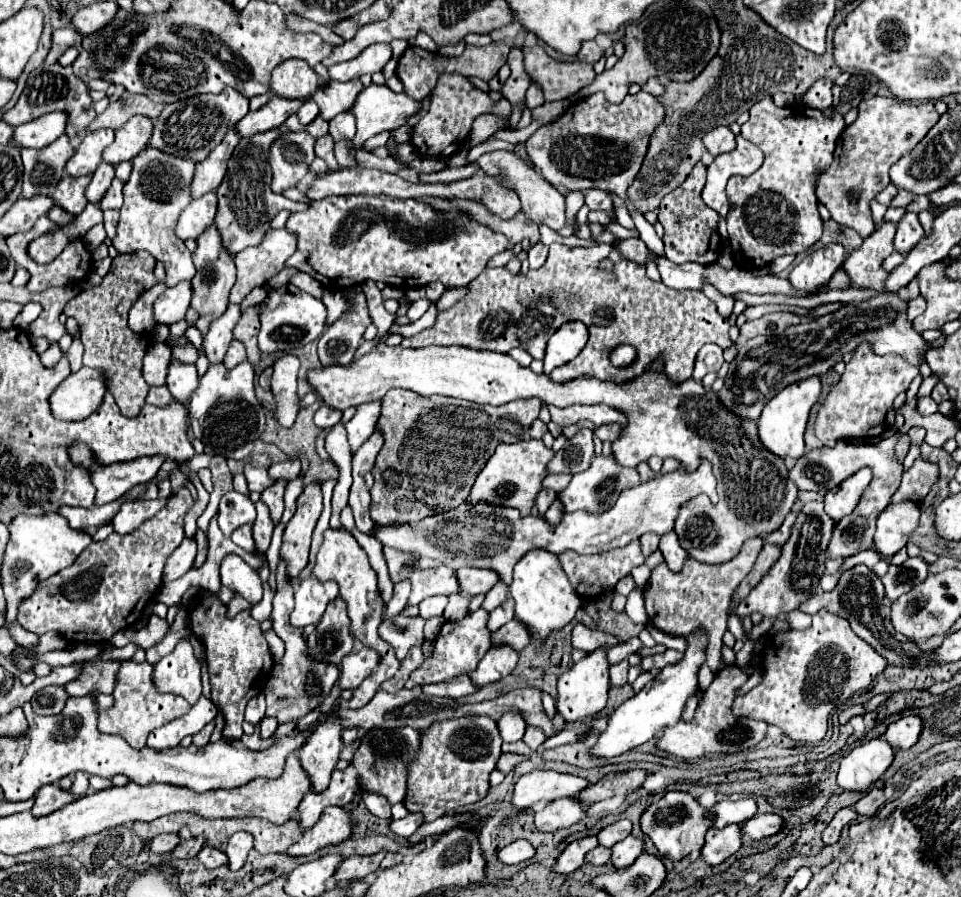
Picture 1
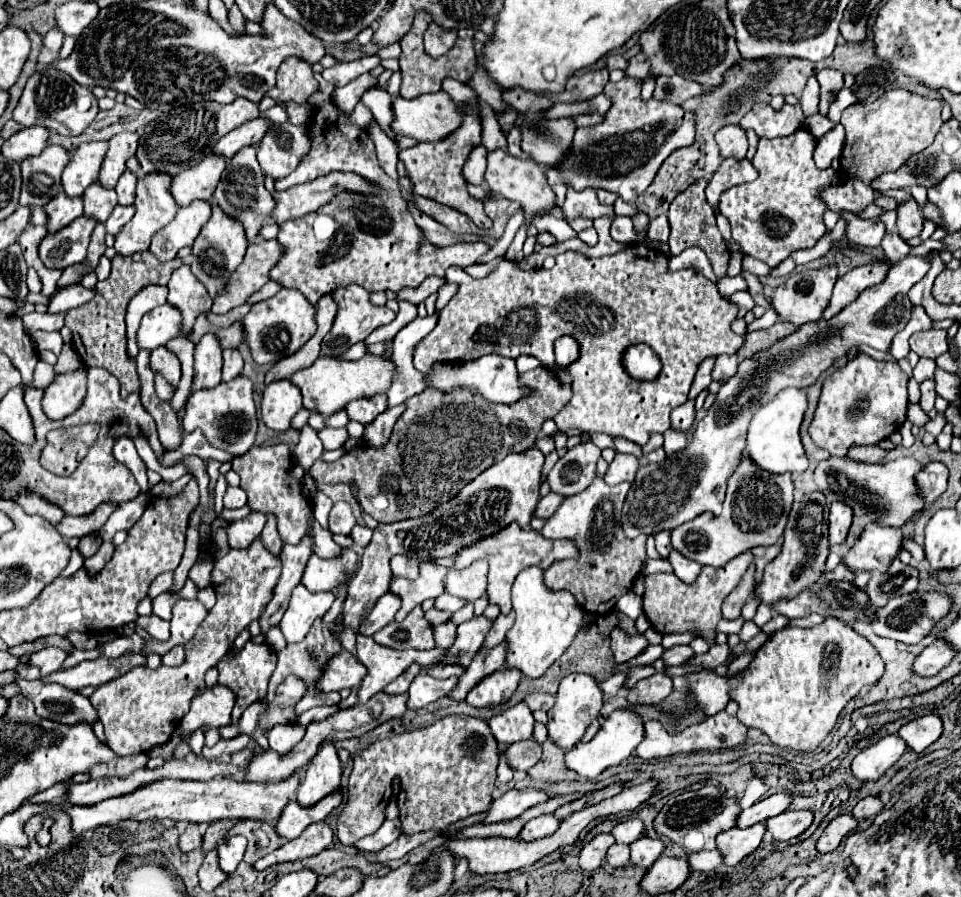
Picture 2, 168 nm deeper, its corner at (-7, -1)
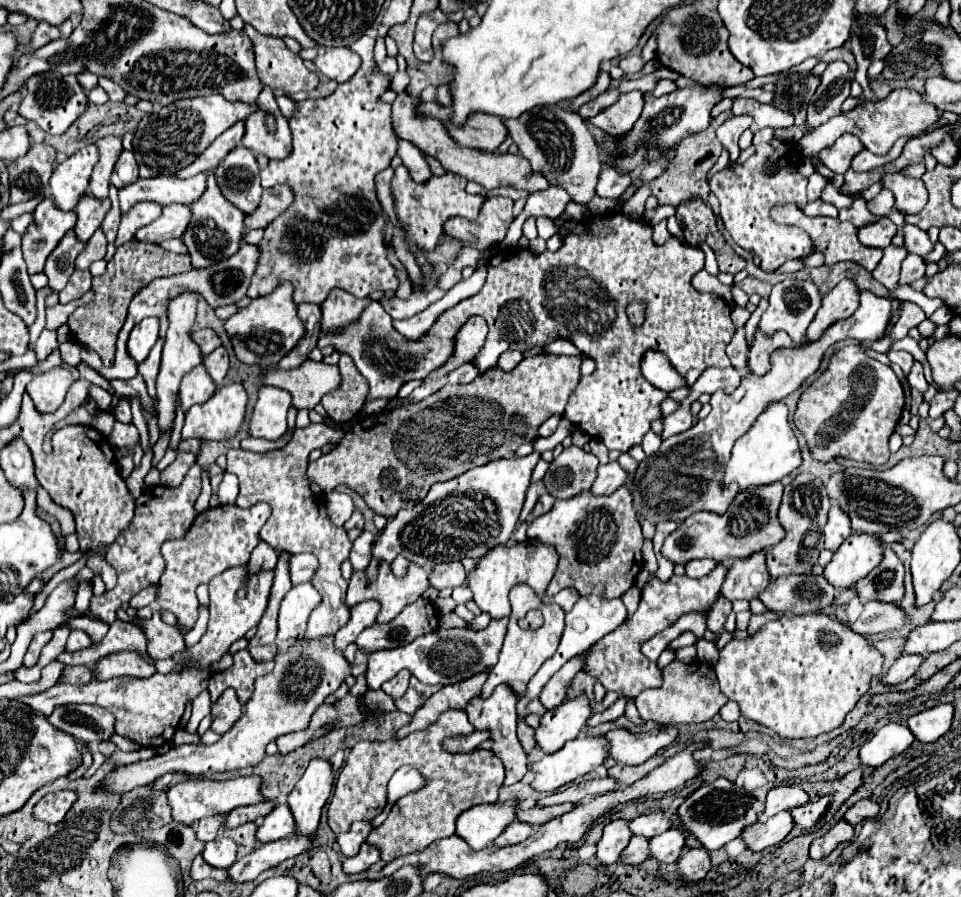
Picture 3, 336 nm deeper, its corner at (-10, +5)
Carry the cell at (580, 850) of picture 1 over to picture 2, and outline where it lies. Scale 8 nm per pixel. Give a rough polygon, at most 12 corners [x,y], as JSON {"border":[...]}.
{"border":[[611,834],[595,836],[583,846],[579,866],[597,870],[603,864]]}

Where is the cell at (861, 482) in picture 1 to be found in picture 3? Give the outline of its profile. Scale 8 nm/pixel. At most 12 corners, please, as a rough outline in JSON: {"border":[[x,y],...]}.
{"border":[[834,504],[824,528],[824,546],[836,550],[850,534],[848,516]]}

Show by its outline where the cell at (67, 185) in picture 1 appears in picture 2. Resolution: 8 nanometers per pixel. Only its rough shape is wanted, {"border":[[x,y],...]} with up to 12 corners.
{"border":[[61,192],[45,204],[47,234],[83,216],[81,198]]}

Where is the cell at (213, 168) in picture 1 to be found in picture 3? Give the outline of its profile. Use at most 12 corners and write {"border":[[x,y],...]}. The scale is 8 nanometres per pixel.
{"border":[[210,172],[194,178],[140,178],[118,190],[128,212],[142,200],[192,204]]}

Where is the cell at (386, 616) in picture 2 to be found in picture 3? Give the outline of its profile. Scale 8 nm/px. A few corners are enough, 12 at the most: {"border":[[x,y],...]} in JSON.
{"border":[[378,600],[352,608],[352,616],[334,636],[336,650],[344,650],[354,638],[376,622]]}

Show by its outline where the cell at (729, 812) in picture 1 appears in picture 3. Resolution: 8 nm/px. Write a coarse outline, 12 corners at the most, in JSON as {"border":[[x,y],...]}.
{"border":[[782,784],[768,792],[764,814],[782,810],[808,802],[802,788]]}

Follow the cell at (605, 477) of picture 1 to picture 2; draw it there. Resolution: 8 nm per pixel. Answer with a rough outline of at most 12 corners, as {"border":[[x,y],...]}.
{"border":[[601,478],[541,528],[577,544],[545,572],[593,614],[633,588],[647,536],[627,538],[629,484]]}

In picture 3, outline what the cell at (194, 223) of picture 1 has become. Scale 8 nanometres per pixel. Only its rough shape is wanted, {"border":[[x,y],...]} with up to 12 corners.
{"border":[[190,204],[162,208],[156,222],[140,228],[140,242],[182,238]]}

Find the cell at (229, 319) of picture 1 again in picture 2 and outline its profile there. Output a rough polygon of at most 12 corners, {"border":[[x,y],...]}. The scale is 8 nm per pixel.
{"border":[[213,334],[195,346],[191,392],[221,382],[221,346]]}

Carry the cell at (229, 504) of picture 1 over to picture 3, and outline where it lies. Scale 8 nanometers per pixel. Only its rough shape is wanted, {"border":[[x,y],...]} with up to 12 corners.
{"border":[[224,472],[220,482],[220,504],[236,504],[238,478]]}

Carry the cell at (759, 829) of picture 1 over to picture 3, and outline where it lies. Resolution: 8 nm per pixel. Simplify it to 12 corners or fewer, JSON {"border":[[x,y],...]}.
{"border":[[830,796],[792,810],[796,826],[812,828],[826,812]]}

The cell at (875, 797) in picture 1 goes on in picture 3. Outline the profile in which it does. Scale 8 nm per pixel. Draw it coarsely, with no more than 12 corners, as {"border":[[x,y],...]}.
{"border":[[860,800],[844,818],[852,826],[876,818],[878,802]]}

